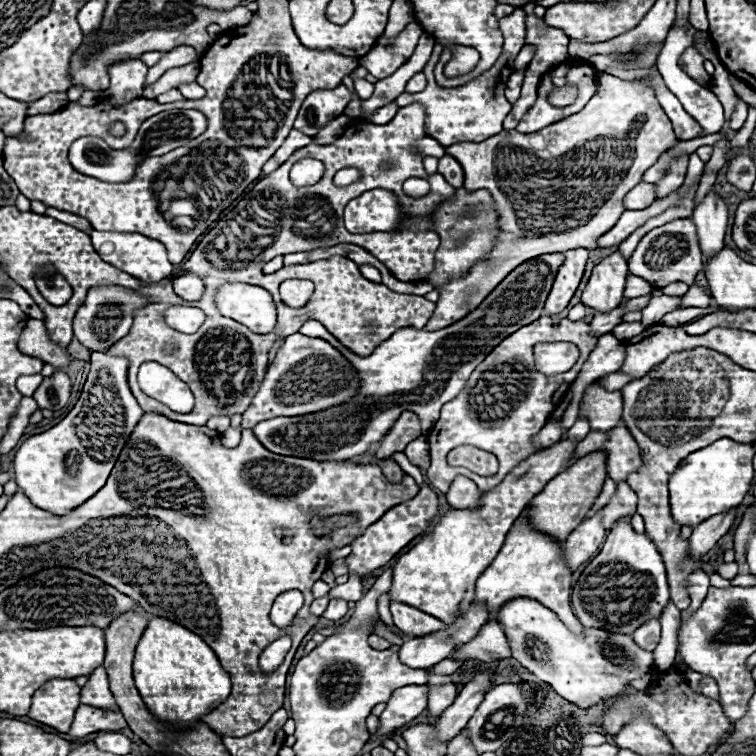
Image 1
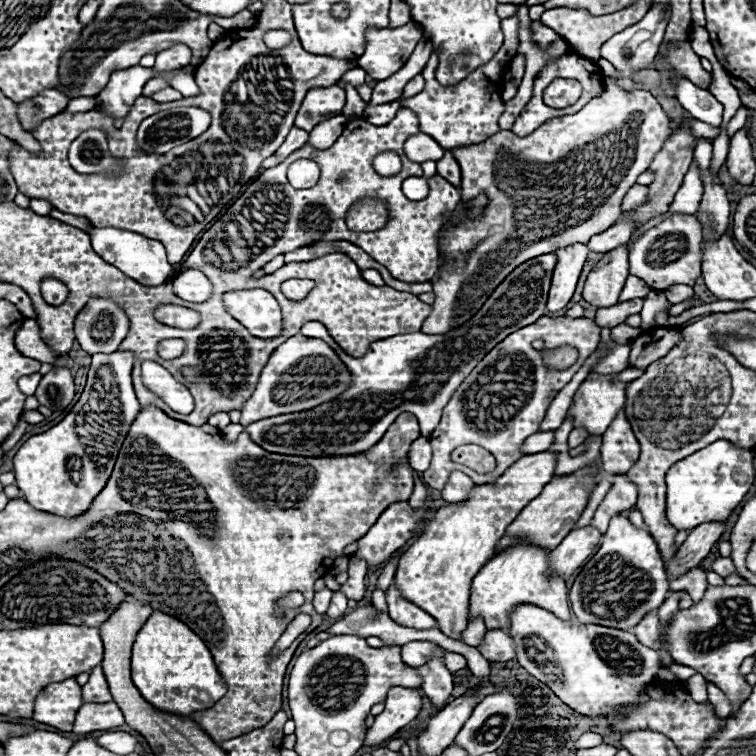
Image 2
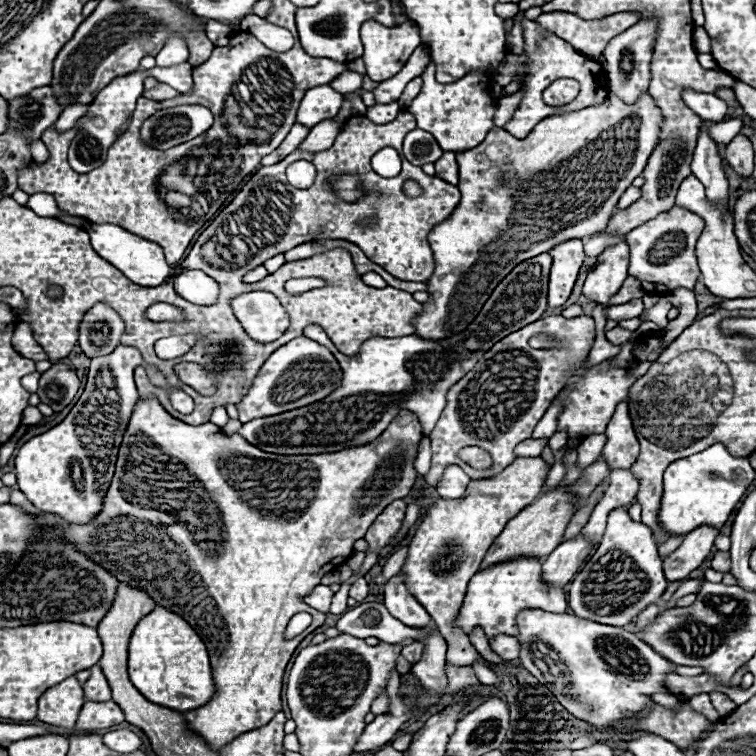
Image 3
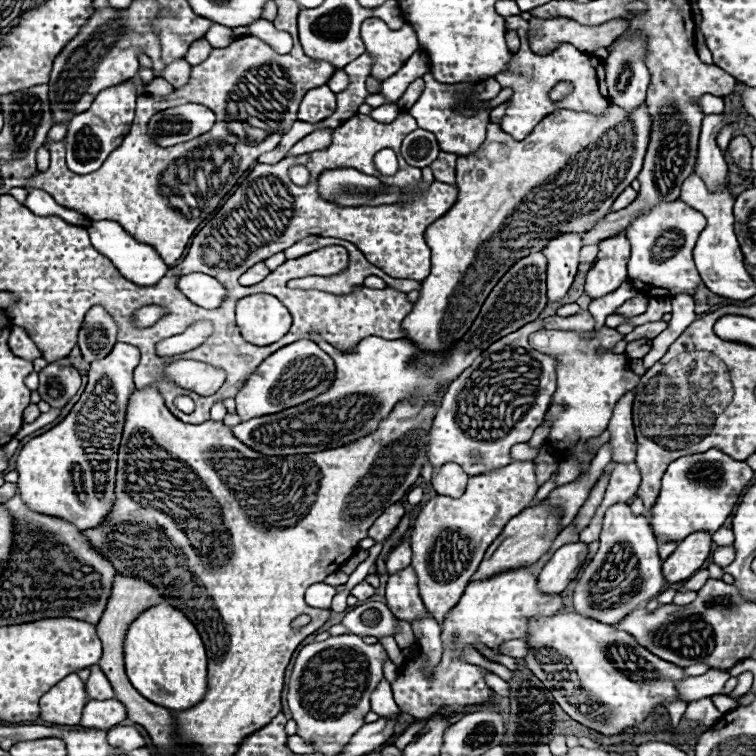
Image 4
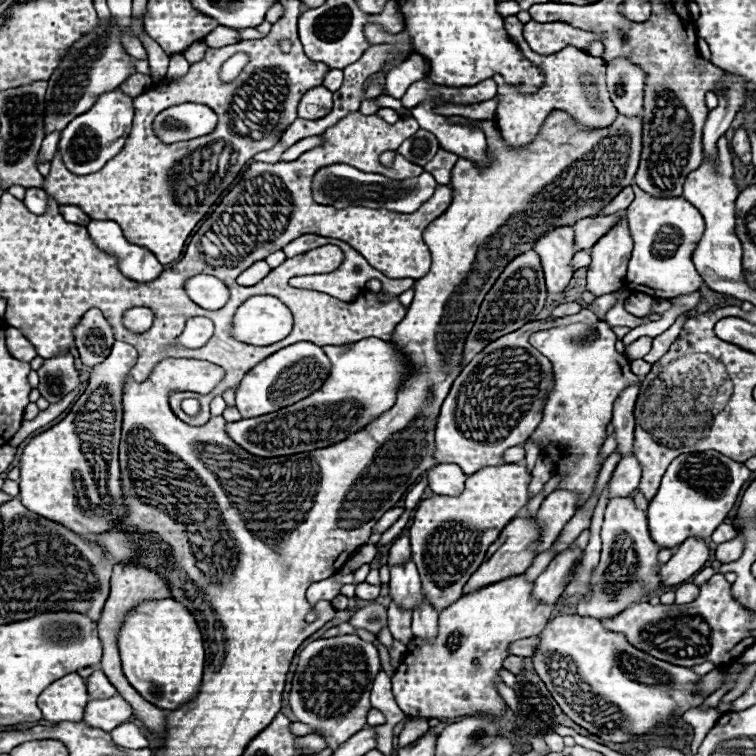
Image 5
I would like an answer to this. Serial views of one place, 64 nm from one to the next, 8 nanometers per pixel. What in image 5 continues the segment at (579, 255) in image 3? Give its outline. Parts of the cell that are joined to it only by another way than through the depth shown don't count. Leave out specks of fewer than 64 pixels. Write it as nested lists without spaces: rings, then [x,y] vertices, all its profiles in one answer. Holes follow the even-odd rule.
[[[564,226],[556,228],[548,234],[544,234],[536,244],[534,252],[540,254],[548,294],[560,294],[568,286],[574,270],[572,270],[572,258],[576,254],[574,250],[574,230]]]

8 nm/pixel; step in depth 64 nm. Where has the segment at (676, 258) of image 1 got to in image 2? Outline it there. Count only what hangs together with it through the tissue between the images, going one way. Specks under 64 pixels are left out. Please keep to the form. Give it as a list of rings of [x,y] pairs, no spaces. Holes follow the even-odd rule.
[[[674,214],[658,226],[644,232],[630,248],[630,274],[642,278],[654,290],[666,290],[672,284],[694,286],[702,266],[702,226],[696,216]],[[660,240],[660,244],[656,244]]]

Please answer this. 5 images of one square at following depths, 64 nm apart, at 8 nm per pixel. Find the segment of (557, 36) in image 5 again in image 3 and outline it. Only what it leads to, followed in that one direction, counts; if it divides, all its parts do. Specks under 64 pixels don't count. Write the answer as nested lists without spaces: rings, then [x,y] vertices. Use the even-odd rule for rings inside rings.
[[[548,12],[540,14],[536,22],[572,44],[581,54],[597,60],[608,42],[640,20],[638,12],[618,12],[602,20],[582,20],[570,12]]]

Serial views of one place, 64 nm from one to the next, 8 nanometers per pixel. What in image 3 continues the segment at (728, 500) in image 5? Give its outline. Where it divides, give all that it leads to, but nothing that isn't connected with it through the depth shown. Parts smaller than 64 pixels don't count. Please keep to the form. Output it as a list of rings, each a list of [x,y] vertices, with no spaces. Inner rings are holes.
[[[724,444],[672,462],[664,472],[664,496],[660,508],[660,524],[672,534],[688,534],[698,526],[722,528],[736,504],[742,500],[746,488],[754,480],[754,468],[748,456],[732,456]]]

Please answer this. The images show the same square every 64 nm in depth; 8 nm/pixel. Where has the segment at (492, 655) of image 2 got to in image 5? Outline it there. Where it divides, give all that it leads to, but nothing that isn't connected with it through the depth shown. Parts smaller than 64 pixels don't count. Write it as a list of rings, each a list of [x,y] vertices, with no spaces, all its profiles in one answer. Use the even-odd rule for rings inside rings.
[[[532,636],[532,638],[522,638],[522,640],[516,640],[510,644],[508,652],[514,654],[514,656],[520,656],[520,658],[530,658],[536,650],[536,644],[538,644],[538,638]]]

